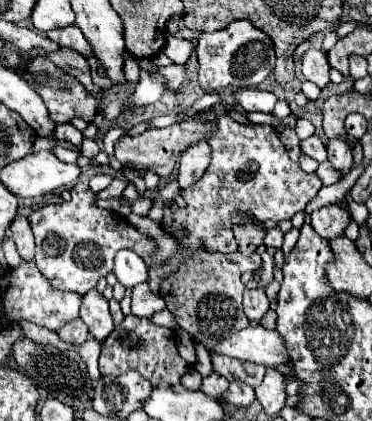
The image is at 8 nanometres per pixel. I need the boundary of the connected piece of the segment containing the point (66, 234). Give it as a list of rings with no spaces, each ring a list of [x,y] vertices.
[[[78,182],[70,194],[70,202],[42,206],[28,218],[36,238],[36,266],[52,288],[84,296],[100,278],[106,278],[112,272],[118,250],[132,250],[138,256],[154,256],[158,252],[154,238],[134,228],[126,218],[98,208],[98,196],[90,190],[88,182]]]

